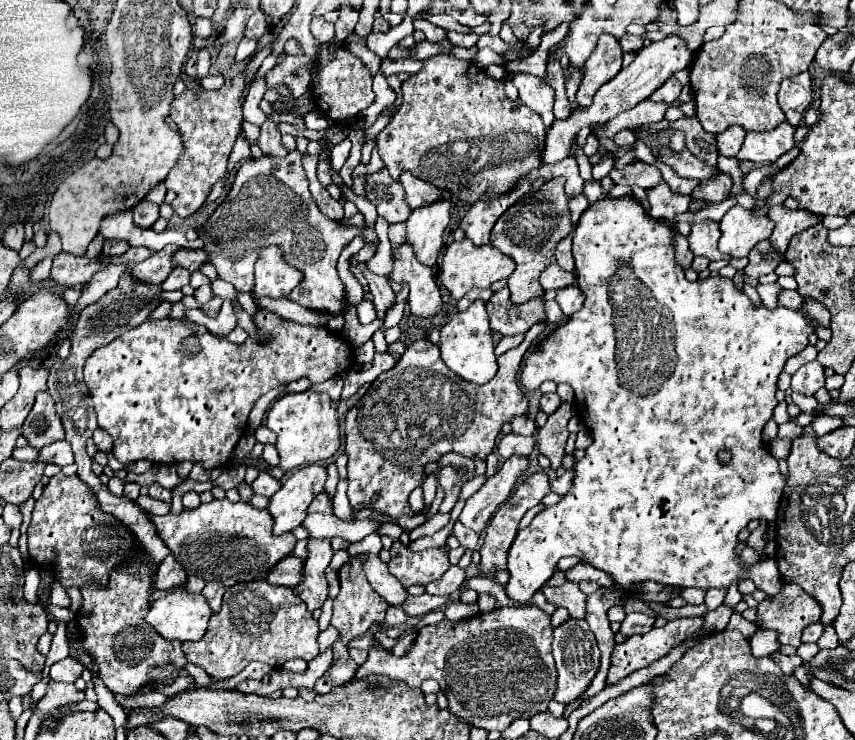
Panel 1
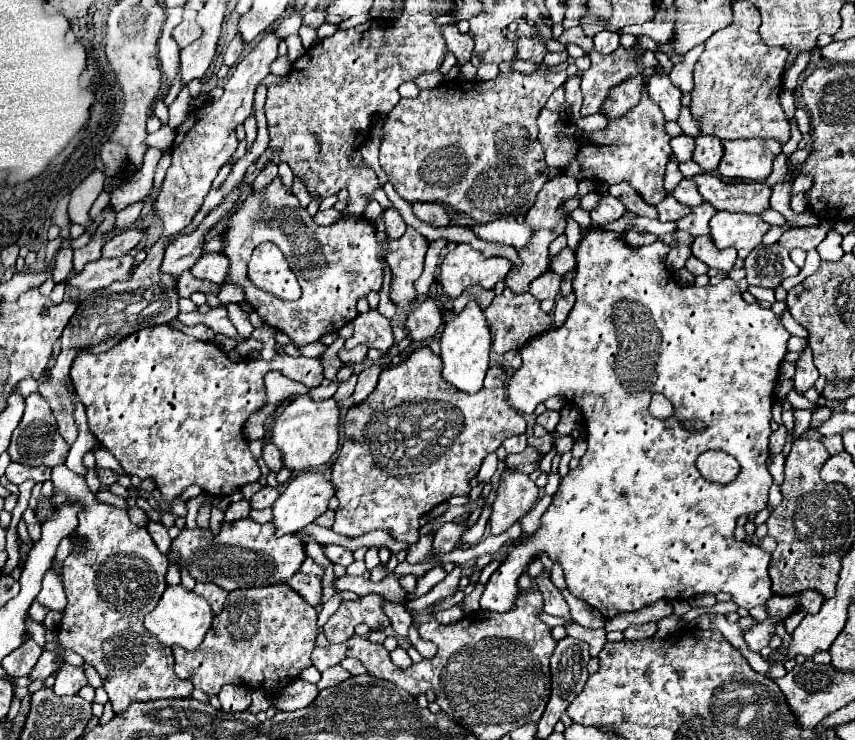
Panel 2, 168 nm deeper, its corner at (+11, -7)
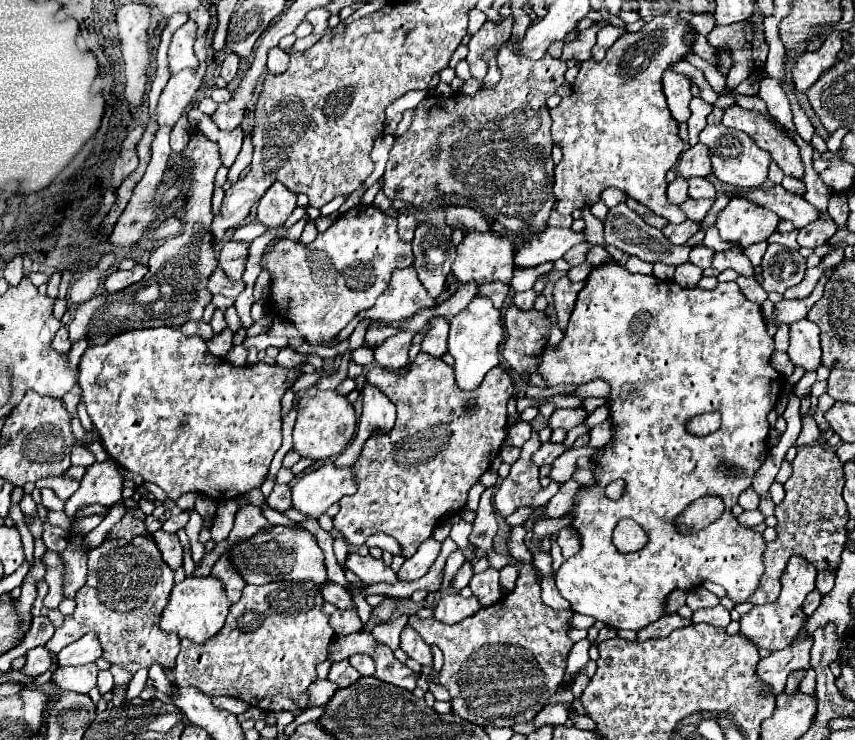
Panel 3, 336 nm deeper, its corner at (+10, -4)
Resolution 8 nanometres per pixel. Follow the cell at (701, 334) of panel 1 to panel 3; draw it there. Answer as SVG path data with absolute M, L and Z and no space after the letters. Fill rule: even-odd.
M609 262L609 264L603 264L599 268L595 268L589 278L587 278L587 284L585 288L581 290L579 298L577 298L577 304L575 304L575 310L571 314L571 320L569 320L569 328L565 330L565 338L561 340L559 348L557 350L551 350L551 348L545 348L543 352L543 362L539 364L539 370L541 370L541 376L545 376L545 382L547 386L557 386L557 384L563 384L563 382L571 382L571 384L583 384L583 382L591 382L595 378L601 378L605 382L611 384L611 398L607 402L609 406L609 416L615 424L615 434L613 434L613 442L607 444L605 448L601 448L597 452L597 456L593 456L597 460L597 470L595 470L595 478L597 478L597 486L587 486L583 488L579 494L577 494L577 504L573 510L569 510L567 514L573 518L573 524L571 528L575 528L581 536L581 550L571 556L569 560L565 560L561 564L561 568L557 570L555 574L555 582L557 582L557 588L561 592L561 596L571 604L571 610L573 612L579 612L579 614L587 614L587 616L593 616L595 620L601 620L605 626L611 626L615 630L641 630L645 626L649 626L651 622L659 620L663 614L665 614L665 606L667 606L667 596L673 592L673 590L693 590L697 586L701 586L705 580L711 580L715 584L721 584L725 590L727 590L727 596L733 600L733 604L741 604L749 598L749 594L753 594L753 590L757 590L757 580L761 578L763 574L763 562L761 562L761 554L765 550L765 540L761 534L749 530L749 528L743 528L737 518L731 514L731 508L737 504L737 498L741 492L745 492L749 486L751 486L751 480L753 480L753 474L761 468L765 456L767 456L767 434L769 434L769 424L767 424L767 414L775 408L777 404L777 398L781 394L781 386L783 386L783 380L781 380L781 374L777 374L771 364L769 364L769 358L773 354L773 338L767 334L767 328L763 324L763 312L761 312L761 306L757 302L749 302L739 286L735 282L723 282L723 284L717 284L713 290L703 290L703 288L681 288L677 286L675 282L669 282L669 280L659 280L655 276L643 276L643 274L629 274L623 266L619 266L617 262ZM711 410L719 410L721 412L721 428L709 436L693 436L685 424L693 418L693 416L699 416L699 414L705 414L705 412L711 412ZM727 466L731 466L731 470L727 470ZM733 470L741 470L737 472L737 476L731 476ZM613 480L625 480L625 492L619 500L607 500L605 496L605 486ZM701 496L719 496L725 504L725 512L719 520L715 520L713 524L709 524L707 528L703 528L701 532L697 534L679 534L675 530L675 518L697 498ZM621 518L633 518L647 534L649 534L649 542L643 550L639 552L633 552L633 554L619 554L617 548L613 546L611 542L611 532L615 528L615 524L621 520Z

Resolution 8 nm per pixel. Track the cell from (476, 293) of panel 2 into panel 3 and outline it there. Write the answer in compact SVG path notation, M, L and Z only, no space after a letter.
M503 282L483 284L483 286L479 288L479 294L481 294L481 296L487 296L487 298L491 298L491 300L493 300L493 304L495 304L497 308L503 308L503 304L505 304L505 298L509 296L509 292L511 292L509 284L503 284Z

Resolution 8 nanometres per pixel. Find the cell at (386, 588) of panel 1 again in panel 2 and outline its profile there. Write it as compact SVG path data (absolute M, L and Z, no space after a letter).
M384 599L382 611L384 611L384 613L388 613L388 619L390 619L390 623L392 623L394 631L396 631L398 635L406 637L406 635L408 635L408 627L410 627L410 623L412 623L412 615L406 611L406 607Z

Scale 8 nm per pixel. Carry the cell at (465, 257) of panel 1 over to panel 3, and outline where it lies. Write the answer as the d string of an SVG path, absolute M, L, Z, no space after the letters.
M469 232L465 234L465 240L457 246L457 258L453 262L453 274L459 282L475 280L477 284L489 284L495 280L501 280L505 284L511 282L515 270L513 262L513 242L509 238L499 238L493 232L481 234L481 232Z

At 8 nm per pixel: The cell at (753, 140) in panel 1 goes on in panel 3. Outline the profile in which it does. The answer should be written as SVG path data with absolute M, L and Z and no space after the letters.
M709 124L701 134L701 144L705 144L709 148L709 156L713 162L713 174L735 188L743 188L743 190L751 190L751 188L759 188L765 180L767 180L767 168L771 162L769 152L761 150L745 132L727 128L723 124Z

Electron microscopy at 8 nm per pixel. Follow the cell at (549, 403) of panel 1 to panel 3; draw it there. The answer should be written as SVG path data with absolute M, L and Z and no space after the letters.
M577 408L577 410L555 410L551 420L549 420L549 426L555 430L555 428L565 428L565 430L571 430L579 424L585 422L589 414L583 410L583 408Z

